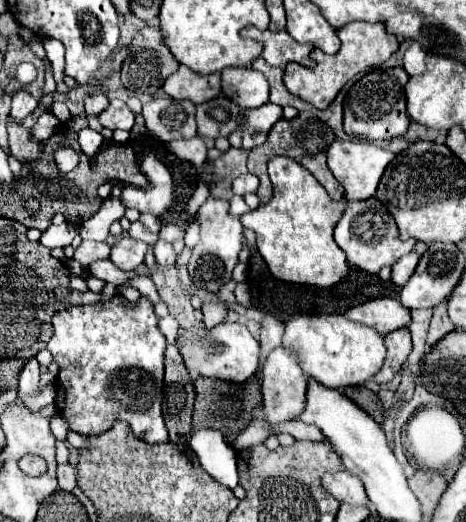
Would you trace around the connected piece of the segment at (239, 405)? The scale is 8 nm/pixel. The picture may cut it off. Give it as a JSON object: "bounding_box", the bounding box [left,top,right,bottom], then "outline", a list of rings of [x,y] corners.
{"bounding_box":[194,377,262,445],"outline":[[[198,377],[194,387],[196,387],[194,429],[198,429],[206,421],[210,427],[222,431],[228,445],[232,445],[232,441],[238,437],[238,433],[246,429],[246,425],[252,421],[252,411],[256,407],[260,407],[260,403],[262,403],[258,377],[250,377],[246,383],[240,383],[240,385],[210,379],[210,377]]]}

